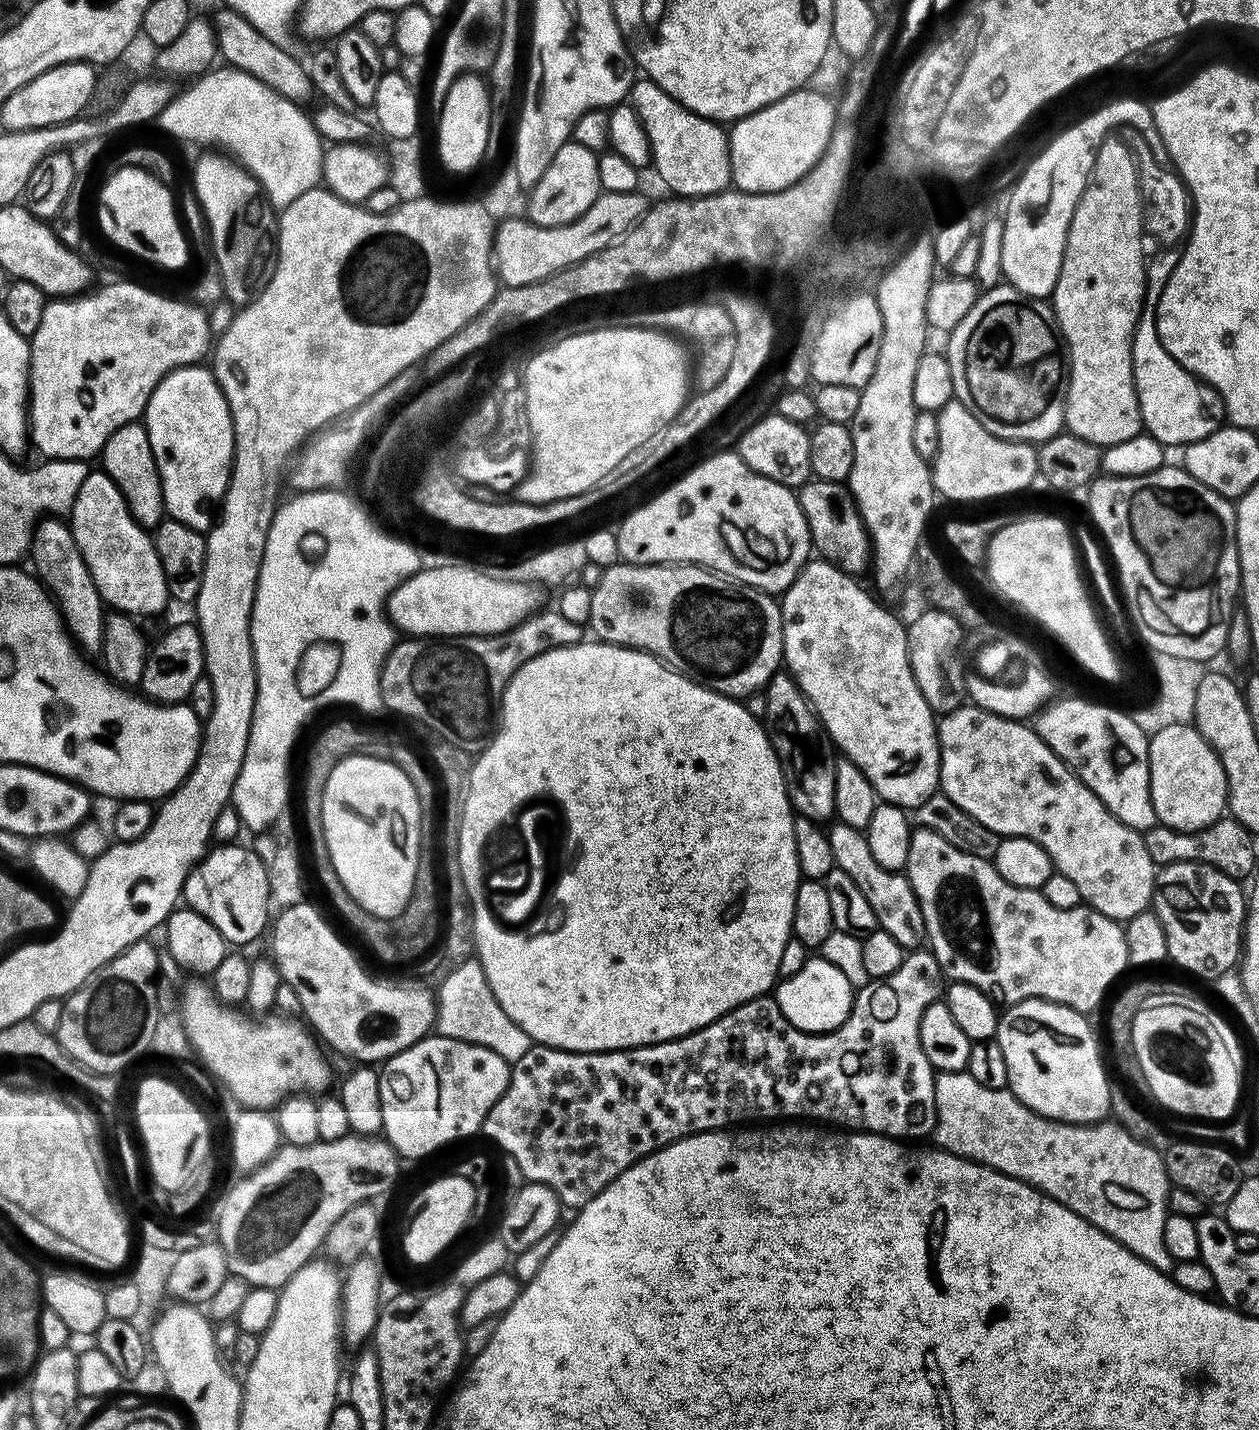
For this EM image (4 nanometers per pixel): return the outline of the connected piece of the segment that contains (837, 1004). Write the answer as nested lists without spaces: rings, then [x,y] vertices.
[[[810,958],[798,974],[781,979],[774,988],[774,999],[782,1014],[798,1030],[819,1034],[833,1032],[846,1022],[852,1012],[854,989],[846,982],[846,974],[830,962]]]

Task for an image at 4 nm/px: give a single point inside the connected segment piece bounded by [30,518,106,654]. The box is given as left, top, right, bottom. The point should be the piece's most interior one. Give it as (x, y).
(60, 567)

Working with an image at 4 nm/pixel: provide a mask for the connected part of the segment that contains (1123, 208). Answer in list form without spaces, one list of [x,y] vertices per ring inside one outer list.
[[[1104,138],[1100,144],[1100,149],[1097,150],[1096,156],[1094,155],[1094,159],[1091,161],[1091,173],[1090,179],[1087,182],[1087,188],[1085,188],[1083,192],[1083,203],[1082,205],[1078,205],[1074,210],[1074,214],[1072,215],[1072,221],[1070,222],[1070,226],[1068,227],[1068,237],[1066,238],[1066,246],[1064,247],[1064,257],[1062,258],[1062,266],[1060,267],[1060,273],[1058,274],[1058,282],[1054,286],[1054,290],[1052,291],[1050,297],[1050,307],[1054,310],[1054,314],[1056,315],[1056,321],[1060,323],[1060,335],[1063,336],[1064,342],[1066,345],[1066,360],[1070,365],[1068,369],[1068,383],[1066,385],[1066,391],[1064,394],[1064,423],[1066,425],[1067,431],[1073,436],[1077,436],[1080,440],[1097,446],[1105,446],[1104,444],[1108,444],[1107,446],[1115,446],[1118,442],[1126,442],[1130,438],[1134,438],[1135,436],[1141,435],[1142,432],[1142,421],[1140,419],[1140,403],[1138,402],[1138,398],[1136,397],[1136,383],[1134,382],[1134,378],[1132,377],[1132,336],[1138,330],[1138,325],[1136,324],[1140,320],[1140,311],[1144,308],[1144,258],[1146,258],[1145,244],[1143,242],[1143,214],[1145,209],[1145,202],[1141,199],[1141,191],[1140,191],[1140,181],[1141,170],[1133,160],[1129,160],[1129,151],[1123,139],[1118,138],[1118,140],[1106,140],[1110,138]]]

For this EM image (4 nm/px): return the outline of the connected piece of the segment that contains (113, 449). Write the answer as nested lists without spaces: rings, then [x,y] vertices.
[[[133,422],[122,426],[118,430],[114,430],[114,434],[110,434],[110,438],[106,442],[103,452],[99,453],[98,460],[101,460],[102,470],[113,482],[122,490],[122,494],[128,499],[128,509],[132,511],[132,516],[145,529],[155,529],[161,520],[165,519],[164,495],[162,494],[162,482],[160,475],[156,469],[156,459],[154,458],[154,450],[150,450],[150,434],[144,429],[143,423]]]

